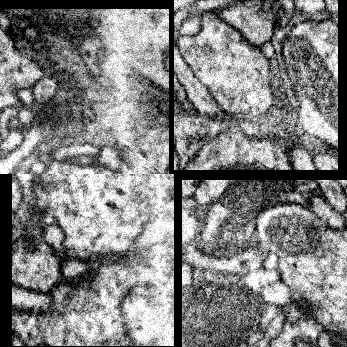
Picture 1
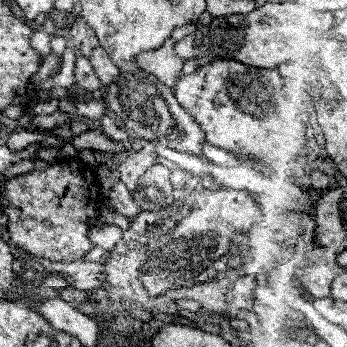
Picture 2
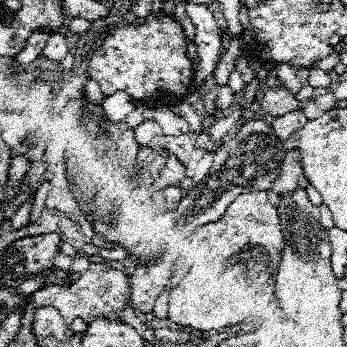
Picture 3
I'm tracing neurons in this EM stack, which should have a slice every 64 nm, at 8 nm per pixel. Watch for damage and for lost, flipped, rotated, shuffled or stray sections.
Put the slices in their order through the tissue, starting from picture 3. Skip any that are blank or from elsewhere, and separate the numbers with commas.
3, 2, 1

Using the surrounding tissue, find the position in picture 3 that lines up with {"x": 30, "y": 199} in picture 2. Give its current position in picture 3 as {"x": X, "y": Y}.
{"x": 159, "y": 43}

